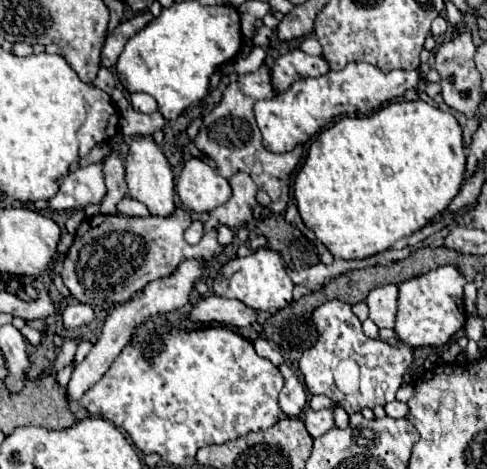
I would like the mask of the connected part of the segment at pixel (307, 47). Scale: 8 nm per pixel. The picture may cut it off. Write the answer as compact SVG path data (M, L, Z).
M306 38L302 42L300 50L306 52L306 54L312 54L312 56L322 56L322 46L320 46L320 42L316 38Z

